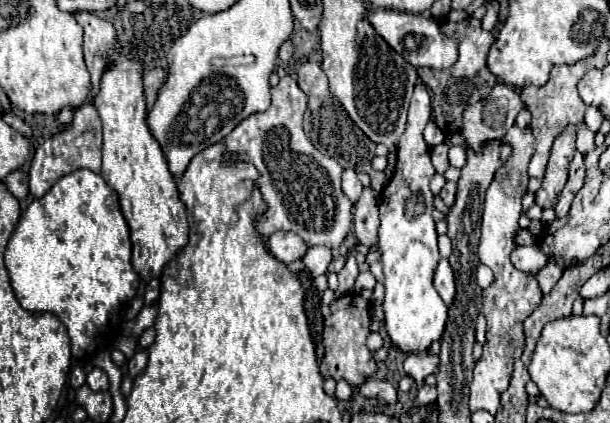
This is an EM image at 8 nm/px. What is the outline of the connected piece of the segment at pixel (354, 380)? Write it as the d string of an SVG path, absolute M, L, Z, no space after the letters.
M349 292L331 304L331 316L324 320L325 353L319 366L324 379L347 380L349 386L357 388L363 384L363 380L367 380L377 370L371 352L365 348L365 338L369 334L369 320L371 320L369 302L361 294Z

